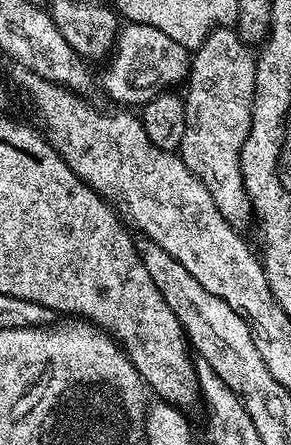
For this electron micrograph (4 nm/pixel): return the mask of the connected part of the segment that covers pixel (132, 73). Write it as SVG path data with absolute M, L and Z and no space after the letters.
M131 22L118 29L117 45L113 47L107 65L109 67L105 70L106 92L117 101L114 103L125 108L137 108L161 93L163 88L180 87L188 79L191 51L183 44L171 40L167 32L159 32L159 28Z

